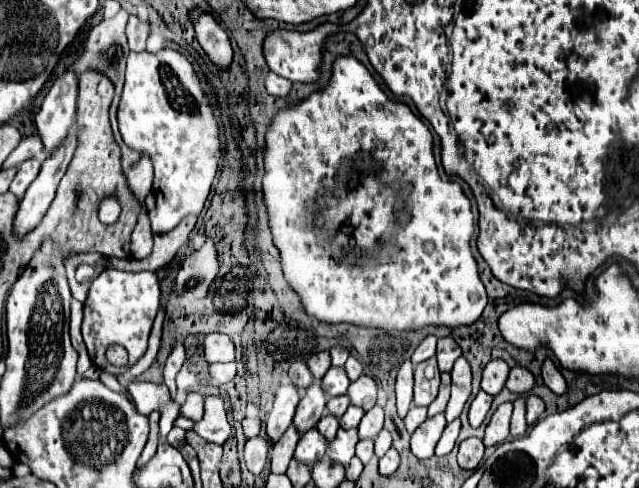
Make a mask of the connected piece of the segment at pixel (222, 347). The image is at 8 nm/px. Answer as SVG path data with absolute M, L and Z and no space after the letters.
M208 334L202 342L204 358L208 362L232 362L234 360L234 344L226 334Z

